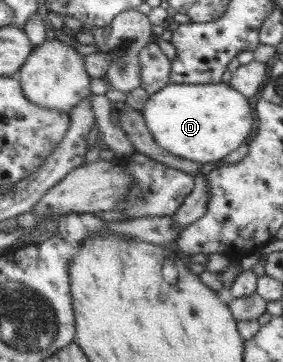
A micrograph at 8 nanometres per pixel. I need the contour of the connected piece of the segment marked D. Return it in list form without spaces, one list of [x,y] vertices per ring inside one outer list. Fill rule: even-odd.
[[[224,82],[170,83],[147,95],[141,114],[154,141],[162,149],[201,164],[224,159],[228,153],[246,143],[256,127],[253,100]]]

